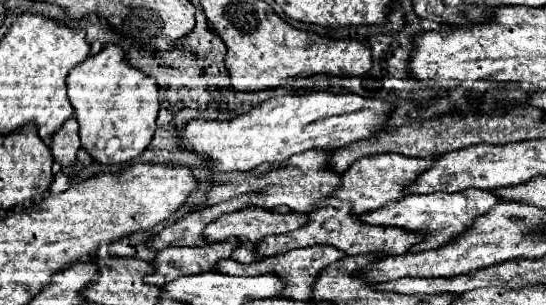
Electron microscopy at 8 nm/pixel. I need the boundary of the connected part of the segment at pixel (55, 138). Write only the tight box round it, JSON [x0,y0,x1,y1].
[52,117,80,167]

